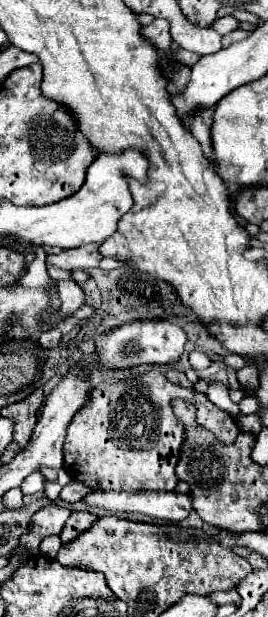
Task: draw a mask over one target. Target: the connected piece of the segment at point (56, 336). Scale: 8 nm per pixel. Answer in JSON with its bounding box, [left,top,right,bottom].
[38,328,60,350]

